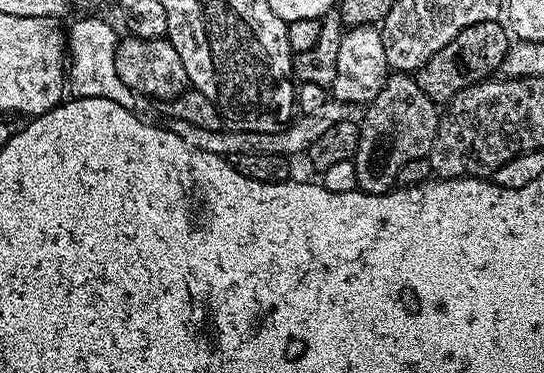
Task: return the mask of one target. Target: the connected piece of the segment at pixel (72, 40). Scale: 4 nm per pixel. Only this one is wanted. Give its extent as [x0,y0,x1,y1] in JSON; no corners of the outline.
[65,17,136,110]

